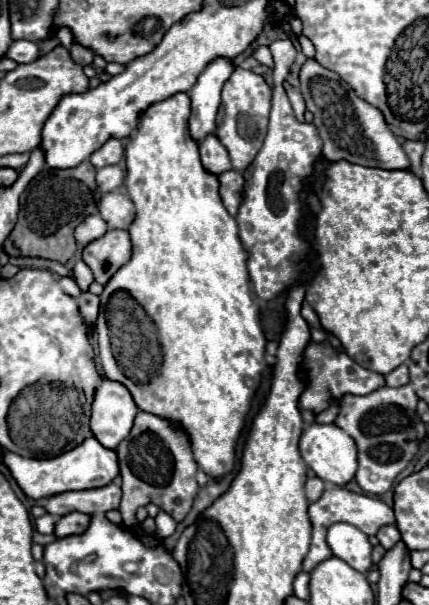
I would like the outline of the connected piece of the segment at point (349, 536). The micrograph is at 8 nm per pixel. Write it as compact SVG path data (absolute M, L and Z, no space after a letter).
M332 524L328 528L326 540L332 554L344 560L346 564L350 564L354 570L366 574L372 568L372 560L370 560L372 544L368 542L368 536L364 536L364 532L360 532L356 526Z

